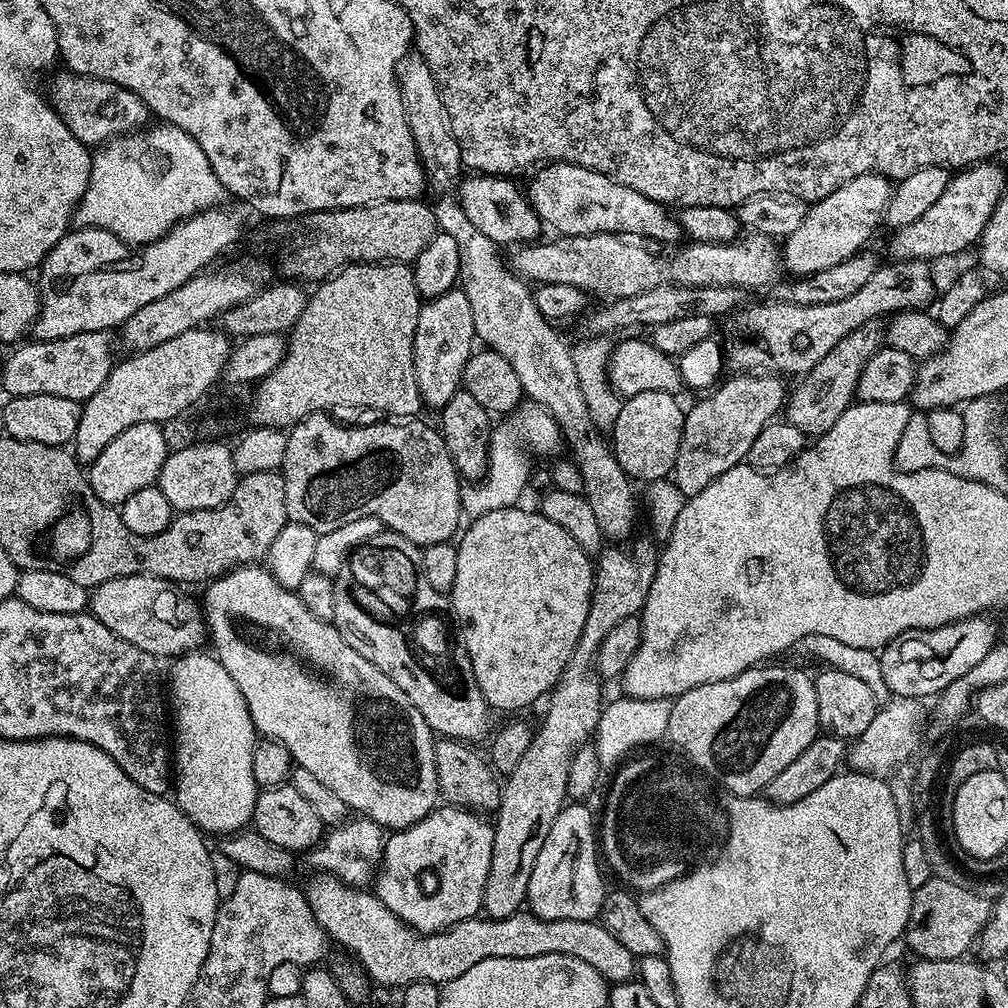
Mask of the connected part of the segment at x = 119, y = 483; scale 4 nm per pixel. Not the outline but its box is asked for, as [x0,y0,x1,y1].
[86,420,170,504]

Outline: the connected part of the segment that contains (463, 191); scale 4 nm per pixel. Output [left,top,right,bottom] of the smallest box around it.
[458,174,542,246]

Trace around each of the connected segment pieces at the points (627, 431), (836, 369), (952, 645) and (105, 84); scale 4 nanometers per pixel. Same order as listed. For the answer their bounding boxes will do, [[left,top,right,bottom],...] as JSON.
[[610,392,685,482],[786,323,882,438],[880,615,998,698],[46,70,149,146]]

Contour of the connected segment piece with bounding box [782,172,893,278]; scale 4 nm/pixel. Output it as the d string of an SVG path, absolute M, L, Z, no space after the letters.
M867 172L858 178L850 178L838 190L826 194L826 198L815 201L805 211L802 218L802 226L794 230L794 234L783 237L782 240L782 264L785 269L792 271L793 277L812 276L818 270L830 270L830 266L838 266L838 262L846 262L855 252L861 251L864 244L876 232L876 227L881 227L884 219L884 211L888 209L888 200L892 196L893 185L887 176L875 172Z

